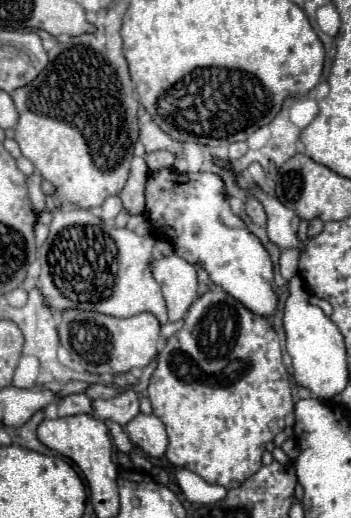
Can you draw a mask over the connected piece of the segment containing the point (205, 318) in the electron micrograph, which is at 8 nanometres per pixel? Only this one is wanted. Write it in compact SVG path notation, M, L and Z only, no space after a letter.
M224 290L206 292L190 306L180 330L180 340L176 332L158 354L158 366L150 378L148 396L154 416L164 422L168 432L168 462L192 470L206 482L228 490L238 488L248 476L252 476L262 466L266 442L274 440L280 430L294 424L290 380L274 328L266 318L252 314Z

